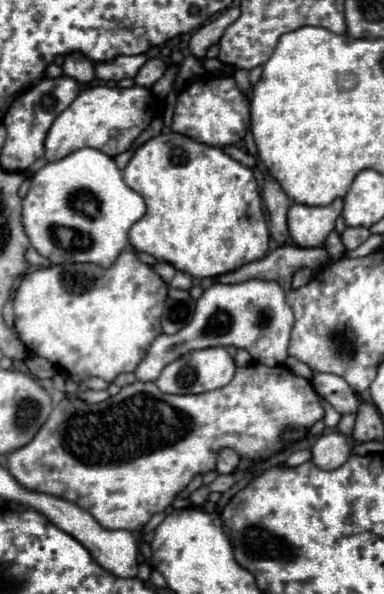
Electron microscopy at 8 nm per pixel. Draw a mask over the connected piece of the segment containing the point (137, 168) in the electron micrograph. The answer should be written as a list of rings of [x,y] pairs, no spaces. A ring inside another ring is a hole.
[[[176,132],[160,134],[136,150],[134,158],[124,168],[124,182],[144,198],[148,208],[128,234],[134,250],[146,252],[158,262],[168,262],[194,278],[214,278],[266,256],[270,232],[256,178],[250,168],[226,156],[220,148],[194,142]]]

